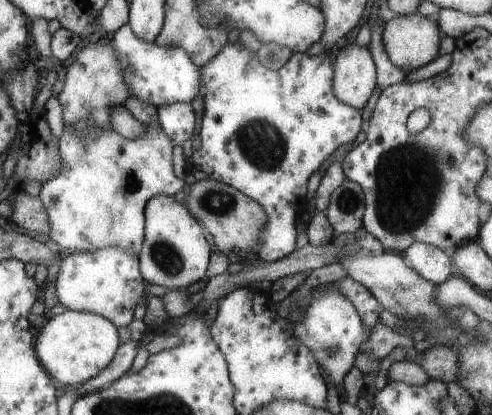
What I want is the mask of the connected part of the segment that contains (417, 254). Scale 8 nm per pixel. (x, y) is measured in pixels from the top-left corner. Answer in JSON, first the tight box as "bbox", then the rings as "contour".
{"bbox":[405,242,455,284],"contour":[[[421,242],[406,249],[405,261],[419,276],[433,284],[444,282],[455,270],[445,251]]]}

